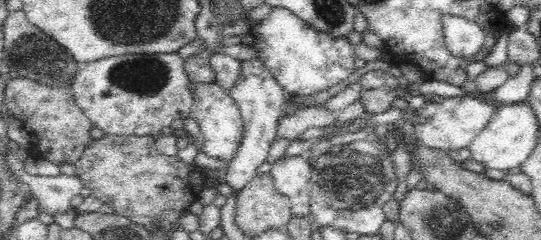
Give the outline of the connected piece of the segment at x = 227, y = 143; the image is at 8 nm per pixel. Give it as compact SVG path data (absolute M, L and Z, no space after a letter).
M199 84L193 93L194 106L190 118L201 131L199 149L211 158L221 158L228 163L235 156L243 137L244 121L239 107L228 90L219 84Z

